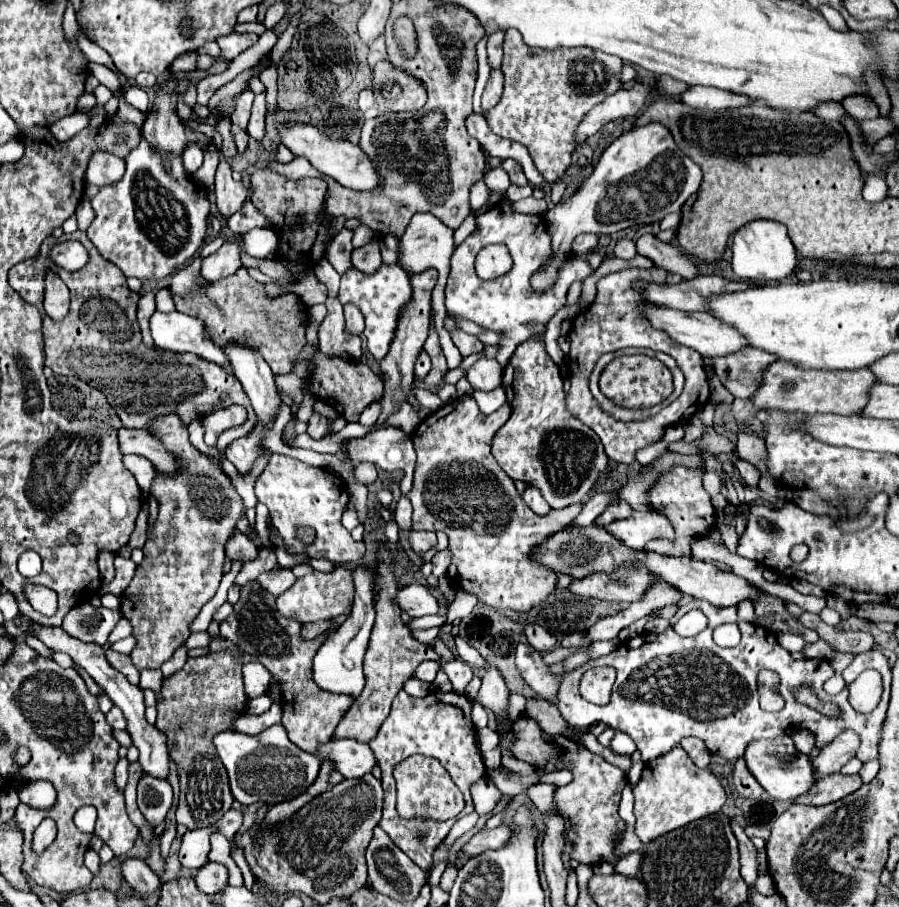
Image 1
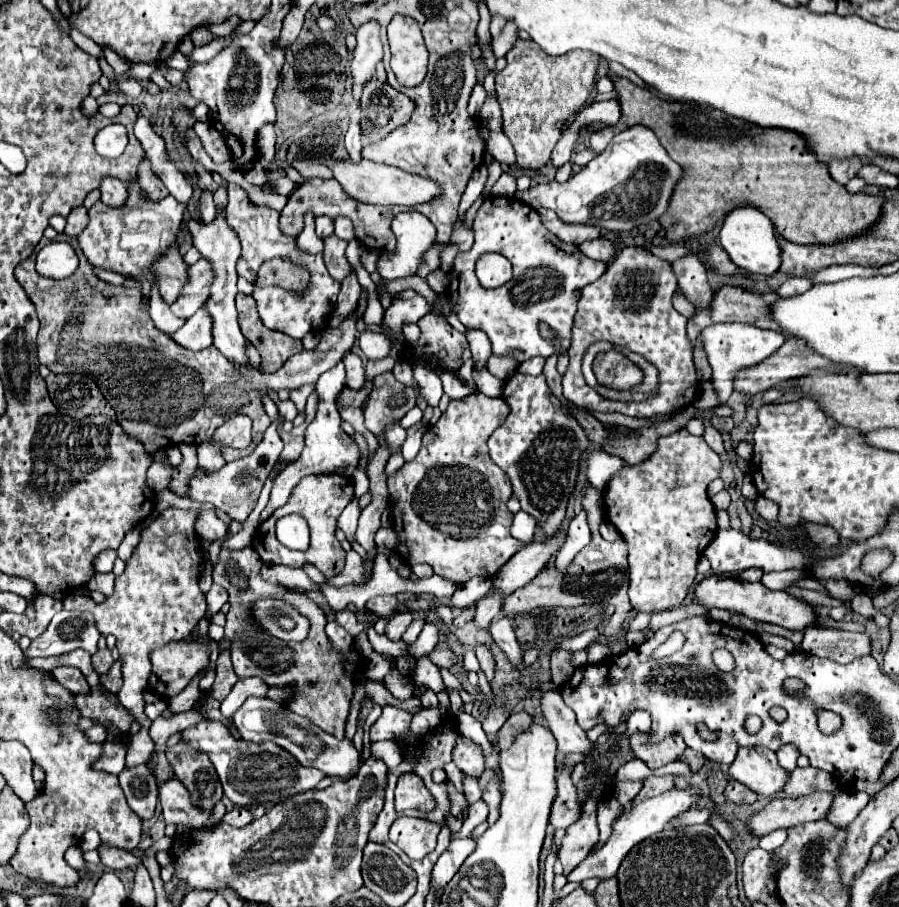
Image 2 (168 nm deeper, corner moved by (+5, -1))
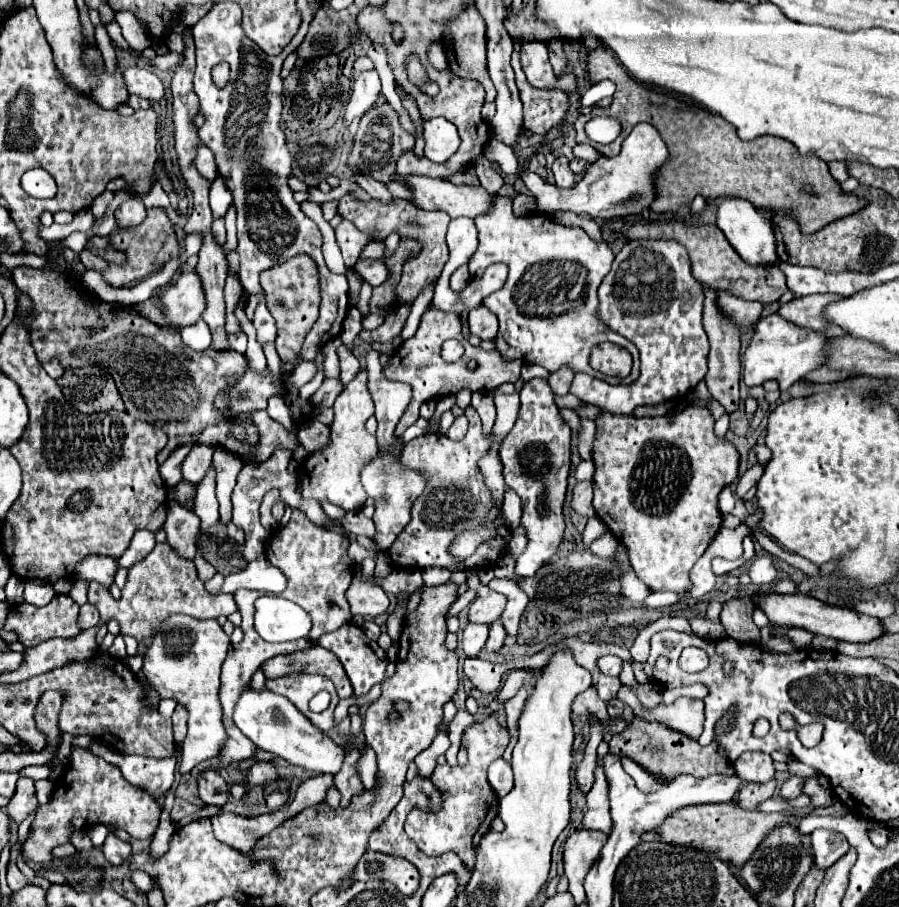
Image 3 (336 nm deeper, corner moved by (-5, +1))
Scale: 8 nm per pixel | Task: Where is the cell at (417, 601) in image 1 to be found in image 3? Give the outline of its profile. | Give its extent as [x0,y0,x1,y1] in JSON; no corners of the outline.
[346,579,388,617]

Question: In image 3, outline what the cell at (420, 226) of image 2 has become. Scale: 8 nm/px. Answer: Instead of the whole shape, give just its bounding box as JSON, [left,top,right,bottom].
[354,259,388,287]

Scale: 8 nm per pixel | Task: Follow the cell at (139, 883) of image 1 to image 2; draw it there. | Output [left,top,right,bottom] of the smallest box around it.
[98,845,138,871]

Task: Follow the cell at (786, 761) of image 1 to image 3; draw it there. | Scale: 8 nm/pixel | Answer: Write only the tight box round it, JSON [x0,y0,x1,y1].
[734,753,776,783]

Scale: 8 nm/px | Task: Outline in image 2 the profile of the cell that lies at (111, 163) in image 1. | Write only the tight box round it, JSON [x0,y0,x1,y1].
[100,177,128,207]

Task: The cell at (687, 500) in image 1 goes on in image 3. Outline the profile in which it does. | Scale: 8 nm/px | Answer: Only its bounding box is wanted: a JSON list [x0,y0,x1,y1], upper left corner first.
[592,405,740,591]

